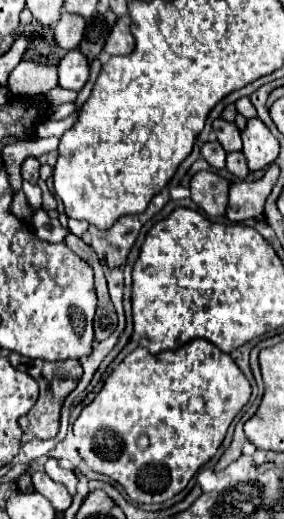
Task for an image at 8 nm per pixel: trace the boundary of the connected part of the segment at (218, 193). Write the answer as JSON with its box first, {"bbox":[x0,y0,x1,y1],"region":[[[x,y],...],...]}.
{"bbox":[191,170,229,216],"region":[[[207,170],[197,172],[191,180],[191,200],[209,216],[223,216],[229,198],[229,180]]]}

